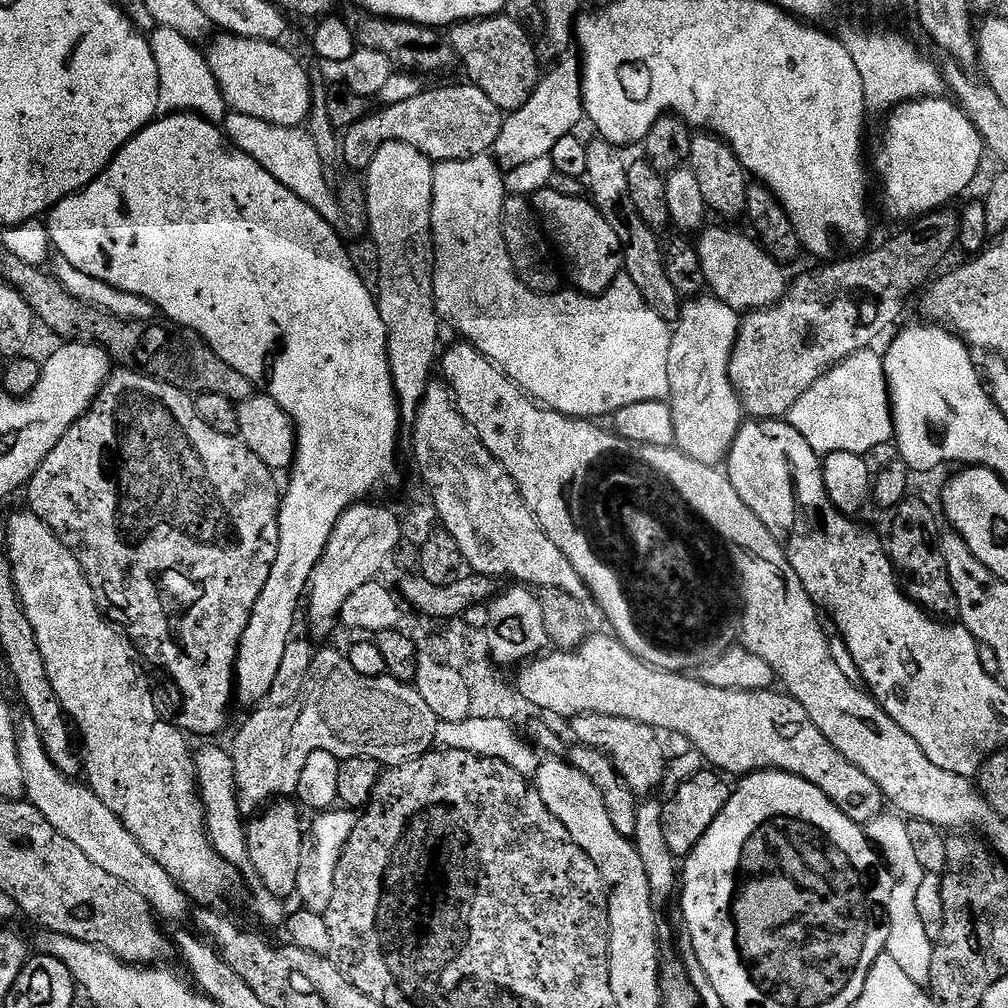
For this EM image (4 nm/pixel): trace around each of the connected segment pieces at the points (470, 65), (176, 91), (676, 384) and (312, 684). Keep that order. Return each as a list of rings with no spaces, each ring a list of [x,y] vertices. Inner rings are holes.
[[[508,14],[489,16],[487,20],[474,20],[455,25],[451,29],[450,43],[456,52],[456,59],[462,65],[468,80],[503,114],[517,112],[532,97],[538,83],[538,71],[536,72],[536,48],[532,40],[512,21]]]
[[[163,26],[157,27],[152,34],[150,43],[156,65],[156,99],[163,111],[165,108],[165,113],[188,114],[199,104],[210,104],[219,99],[219,89],[213,81],[208,61],[196,50],[197,45],[193,41]]]
[[[711,295],[689,299],[681,307],[678,319],[672,328],[672,341],[668,351],[668,391],[670,405],[670,432],[676,436],[675,447],[689,459],[699,464],[720,466],[725,463],[732,442],[742,427],[742,409],[732,383],[728,380],[728,363],[732,357],[732,347],[740,330],[741,317],[733,308],[725,308]]]
[[[326,650],[311,659],[310,668],[303,679],[302,689],[299,690],[299,696],[292,704],[287,704],[285,708],[268,708],[267,710],[256,710],[252,717],[245,722],[240,728],[240,733],[236,736],[236,741],[230,747],[231,769],[230,776],[234,781],[234,800],[238,805],[239,811],[259,813],[261,810],[267,809],[273,803],[272,796],[280,796],[276,798],[292,798],[296,796],[296,787],[298,786],[298,778],[301,777],[303,766],[309,761],[310,756],[314,753],[330,752],[336,760],[347,762],[350,760],[362,760],[367,763],[378,765],[383,769],[400,768],[411,761],[422,757],[430,750],[428,744],[428,728],[422,721],[416,717],[416,712],[408,704],[403,704],[400,700],[395,700],[392,696],[387,696],[384,692],[379,692],[376,688],[370,688],[368,684],[354,679],[349,673],[344,674],[339,662],[336,660],[336,654],[332,650]]]

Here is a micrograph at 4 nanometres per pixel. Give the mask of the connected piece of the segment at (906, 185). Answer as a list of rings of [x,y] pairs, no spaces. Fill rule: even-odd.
[[[929,98],[901,105],[887,117],[884,137],[880,140],[880,149],[876,152],[876,172],[880,175],[880,184],[884,187],[884,204],[892,216],[901,216],[908,220],[911,216],[923,218],[937,211],[936,179],[939,176],[956,175],[956,188],[964,192],[972,184],[976,171],[980,168],[980,159],[986,156],[986,149],[975,126],[951,99]]]

